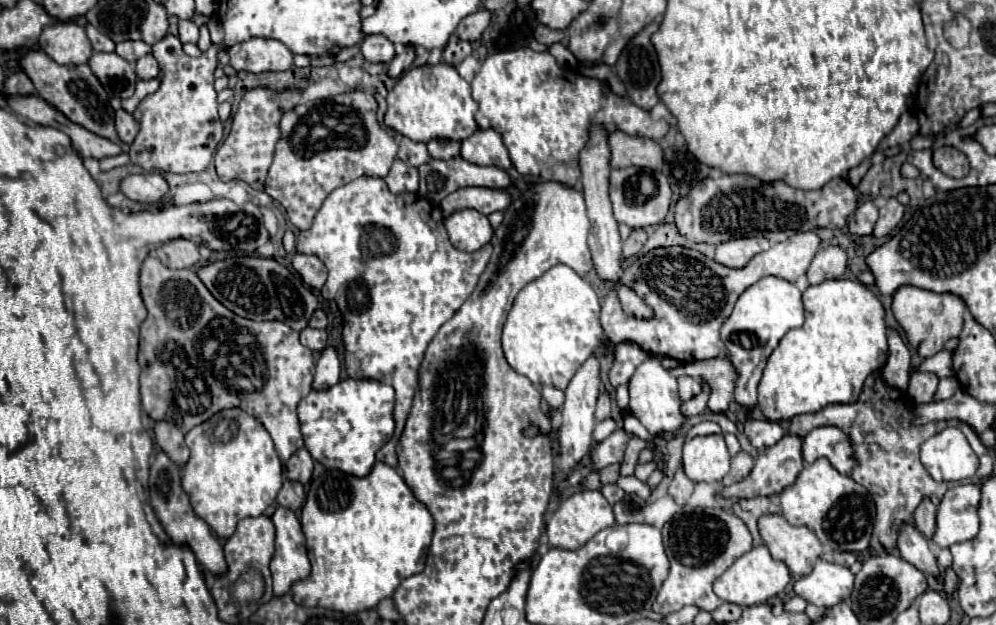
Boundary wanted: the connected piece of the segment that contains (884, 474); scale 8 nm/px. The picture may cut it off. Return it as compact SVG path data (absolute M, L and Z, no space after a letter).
M874 371L868 375L864 389L858 397L856 403L832 403L826 405L824 409L808 415L796 415L790 419L790 433L792 435L808 435L812 429L822 427L822 425L836 425L840 427L850 439L852 447L858 459L856 469L852 471L852 479L860 485L864 485L870 493L872 499L876 501L876 525L874 533L880 539L880 543L886 549L896 547L896 537L900 531L900 525L904 521L912 521L914 509L924 497L930 497L934 505L938 505L950 487L950 483L936 483L924 465L920 463L918 451L920 445L940 433L946 427L958 427L970 441L980 441L978 433L970 429L970 425L950 419L950 421L930 421L924 425L916 425L916 415L914 415L916 403L914 399L896 387L890 387L882 379L882 371Z

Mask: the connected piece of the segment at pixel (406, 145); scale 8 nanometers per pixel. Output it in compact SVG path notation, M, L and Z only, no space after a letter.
M402 137L402 139L400 139L398 157L400 157L404 163L412 165L412 167L420 167L420 165L424 165L424 163L430 161L430 155L428 155L426 145L424 145L424 143L416 143L416 141L408 139L408 137Z

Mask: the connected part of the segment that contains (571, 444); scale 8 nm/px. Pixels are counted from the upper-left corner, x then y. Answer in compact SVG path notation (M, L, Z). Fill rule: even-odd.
M590 355L582 367L576 371L576 375L572 377L572 381L568 383L568 387L564 389L566 393L566 401L560 409L562 413L562 425L560 425L560 461L558 461L558 471L562 477L566 477L570 471L574 471L580 465L580 459L590 451L592 445L592 431L596 425L594 419L594 409L596 409L596 399L600 393L600 363L596 355Z

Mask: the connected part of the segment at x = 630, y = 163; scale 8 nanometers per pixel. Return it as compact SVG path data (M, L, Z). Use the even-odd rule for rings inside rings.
M616 131L608 137L610 147L610 167L642 167L642 169L662 169L662 149L656 141L644 137L630 137Z

